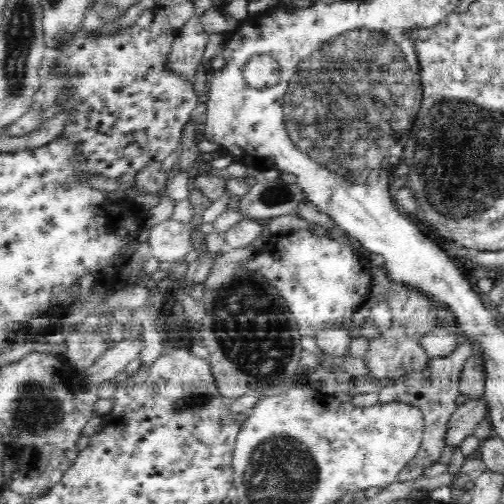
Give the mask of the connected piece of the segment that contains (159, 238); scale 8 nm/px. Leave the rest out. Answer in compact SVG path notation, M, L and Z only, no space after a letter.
M173 219L161 221L146 231L150 255L157 258L165 267L173 262L184 260L192 248L189 223Z

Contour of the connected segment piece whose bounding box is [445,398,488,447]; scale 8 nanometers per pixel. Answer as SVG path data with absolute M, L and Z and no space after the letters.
M483 398L478 400L466 400L458 405L454 411L454 416L448 422L448 430L445 434L445 443L448 446L456 446L468 435L473 434L473 430L484 421L488 410Z

